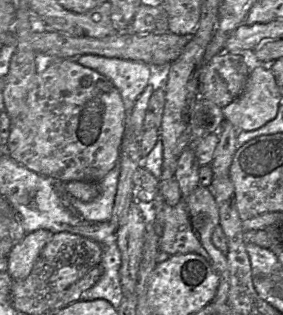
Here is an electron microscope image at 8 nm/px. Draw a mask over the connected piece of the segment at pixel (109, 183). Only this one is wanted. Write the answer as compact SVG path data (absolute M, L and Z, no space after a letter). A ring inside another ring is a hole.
M118 160L115 167L99 182L100 194L97 198L90 202L83 202L76 198L71 198L74 211L83 219L90 222L109 221L113 214L119 175L120 164Z

